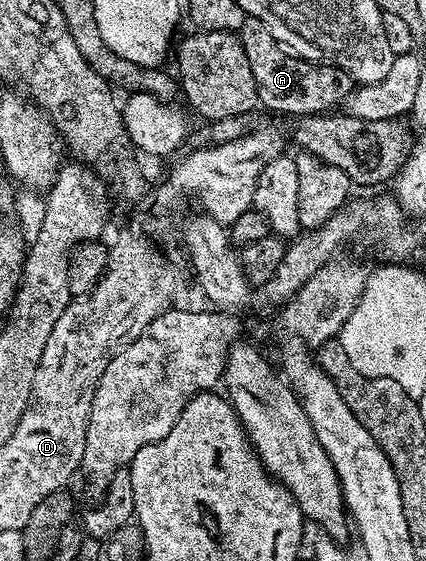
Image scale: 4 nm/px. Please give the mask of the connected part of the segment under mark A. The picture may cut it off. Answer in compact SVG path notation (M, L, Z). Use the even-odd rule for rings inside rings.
M246 17L239 32L243 53L247 53L247 61L251 61L251 73L255 73L257 86L257 102L269 111L278 111L281 115L319 115L332 112L346 102L355 90L353 79L338 67L330 67L320 63L311 63L294 55L277 42L263 25L263 21Z

